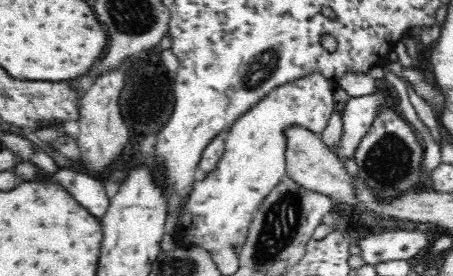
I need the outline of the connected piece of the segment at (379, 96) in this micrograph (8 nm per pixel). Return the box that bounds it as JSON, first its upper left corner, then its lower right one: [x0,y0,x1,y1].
[335,82,394,160]

